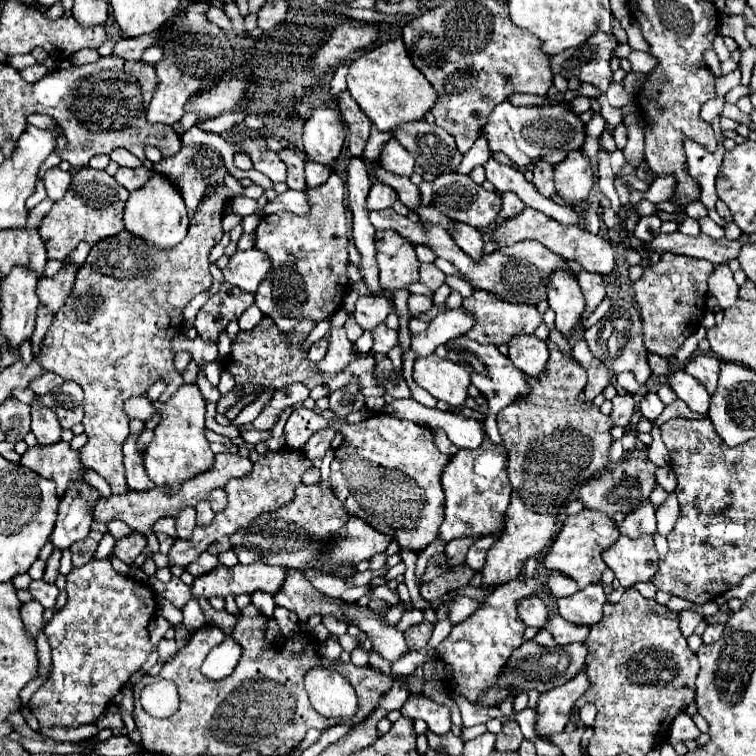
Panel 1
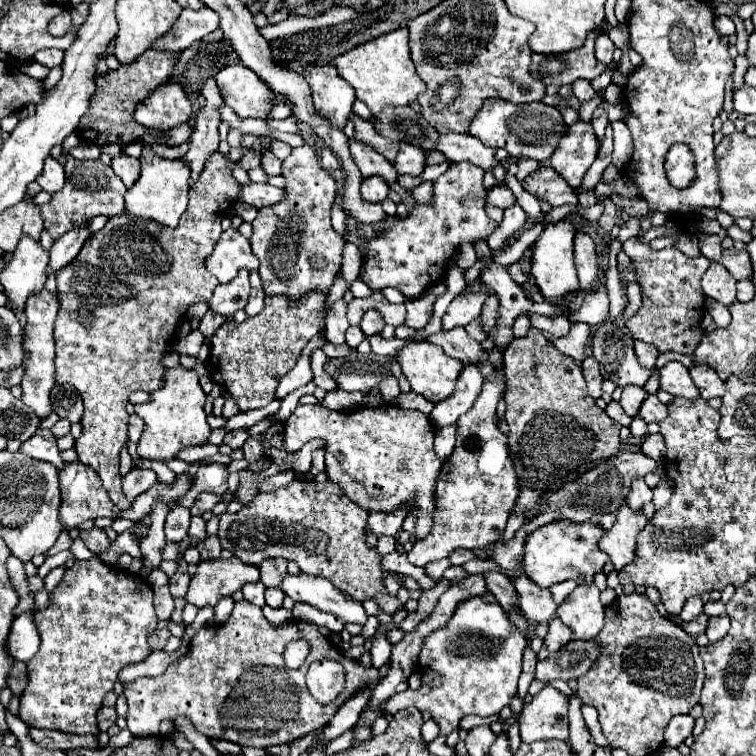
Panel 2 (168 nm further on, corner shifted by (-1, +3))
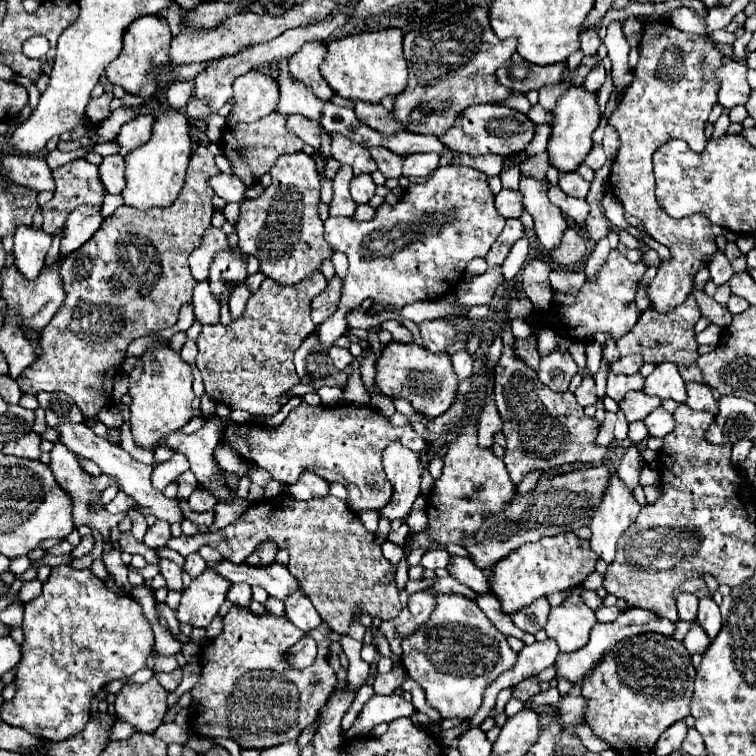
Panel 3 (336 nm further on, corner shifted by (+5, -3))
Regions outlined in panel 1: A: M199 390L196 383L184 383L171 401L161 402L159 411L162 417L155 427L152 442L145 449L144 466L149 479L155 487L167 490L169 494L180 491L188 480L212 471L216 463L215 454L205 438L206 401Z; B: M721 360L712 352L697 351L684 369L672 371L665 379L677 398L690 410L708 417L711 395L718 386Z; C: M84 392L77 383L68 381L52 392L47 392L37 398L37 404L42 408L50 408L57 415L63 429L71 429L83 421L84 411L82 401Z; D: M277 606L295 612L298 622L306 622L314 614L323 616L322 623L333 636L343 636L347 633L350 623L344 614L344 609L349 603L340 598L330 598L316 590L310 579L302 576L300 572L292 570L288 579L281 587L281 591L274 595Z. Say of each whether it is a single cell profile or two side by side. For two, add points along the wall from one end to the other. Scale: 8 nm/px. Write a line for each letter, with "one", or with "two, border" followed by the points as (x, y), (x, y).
A: one
B: two, border (683, 369), (697, 379), (710, 395)
C: one
D: two, border (323, 617), (325, 615), (333, 615), (347, 625)

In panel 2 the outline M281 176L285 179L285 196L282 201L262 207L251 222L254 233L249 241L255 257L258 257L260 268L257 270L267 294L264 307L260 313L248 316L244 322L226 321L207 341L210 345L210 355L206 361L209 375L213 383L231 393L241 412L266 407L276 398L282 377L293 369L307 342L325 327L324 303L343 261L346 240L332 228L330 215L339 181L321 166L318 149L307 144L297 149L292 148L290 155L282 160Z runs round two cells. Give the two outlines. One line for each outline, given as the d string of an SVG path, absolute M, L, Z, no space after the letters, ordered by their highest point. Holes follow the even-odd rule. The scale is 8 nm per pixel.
M304 144L304 146L297 147L297 149L292 148L292 151L286 159L282 160L281 166L281 176L284 177L284 191L285 196L282 201L278 201L278 204L268 205L267 207L262 207L262 209L258 210L258 216L254 218L252 221L252 229L254 230L252 233L252 237L250 237L250 243L252 251L254 252L255 257L258 257L260 268L257 269L262 281L262 286L264 288L264 292L267 295L286 295L287 297L299 298L302 297L305 293L308 293L314 289L320 289L322 291L329 291L332 287L333 281L335 277L339 275L341 265L342 265L342 256L343 256L343 247L346 243L346 240L342 238L342 235L336 233L332 228L331 223L331 209L332 204L335 202L337 196L337 187L338 180L333 178L330 172L324 169L321 166L321 161L319 159L319 151L316 147L311 147L310 145Z
M314 289L299 298L286 295L266 295L264 307L260 313L252 317L248 316L244 322L226 321L207 341L210 345L210 355L206 361L206 367L210 371L209 375L213 383L217 383L225 391L231 393L231 397L239 405L241 412L266 407L276 398L282 377L293 369L307 342L310 342L310 339L318 335L322 327L325 327L324 303L328 299L328 292Z

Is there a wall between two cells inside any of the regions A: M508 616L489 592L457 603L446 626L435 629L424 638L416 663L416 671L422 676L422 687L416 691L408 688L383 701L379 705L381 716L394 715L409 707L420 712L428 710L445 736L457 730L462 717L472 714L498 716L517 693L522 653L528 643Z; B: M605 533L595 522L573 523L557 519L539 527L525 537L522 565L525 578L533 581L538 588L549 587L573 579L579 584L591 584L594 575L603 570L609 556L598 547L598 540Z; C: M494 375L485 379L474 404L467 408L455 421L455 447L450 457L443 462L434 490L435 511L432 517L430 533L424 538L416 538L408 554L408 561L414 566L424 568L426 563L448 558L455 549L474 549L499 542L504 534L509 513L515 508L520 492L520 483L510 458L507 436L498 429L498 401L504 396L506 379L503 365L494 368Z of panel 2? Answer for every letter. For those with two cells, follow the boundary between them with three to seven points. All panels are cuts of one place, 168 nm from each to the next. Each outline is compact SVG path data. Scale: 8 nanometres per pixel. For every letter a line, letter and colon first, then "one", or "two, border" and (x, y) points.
A: one
B: one
C: one

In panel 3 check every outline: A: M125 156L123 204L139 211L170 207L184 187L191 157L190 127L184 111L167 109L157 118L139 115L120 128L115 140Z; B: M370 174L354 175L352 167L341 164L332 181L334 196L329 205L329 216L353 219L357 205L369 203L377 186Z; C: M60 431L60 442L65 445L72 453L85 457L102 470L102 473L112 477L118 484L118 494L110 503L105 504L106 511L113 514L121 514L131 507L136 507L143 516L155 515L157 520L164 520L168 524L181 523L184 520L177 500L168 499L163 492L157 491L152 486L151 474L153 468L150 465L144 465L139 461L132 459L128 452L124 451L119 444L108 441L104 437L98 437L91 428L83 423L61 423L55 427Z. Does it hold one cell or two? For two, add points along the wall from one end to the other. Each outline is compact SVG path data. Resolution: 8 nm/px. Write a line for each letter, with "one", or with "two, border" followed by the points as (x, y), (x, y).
A: two, border (156, 118), (152, 124), (149, 139), (132, 149), (125, 156)
B: two, border (355, 176), (348, 183), (348, 190), (356, 206)
C: two, border (119, 491), (121, 490), (128, 494), (133, 499), (135, 506)

